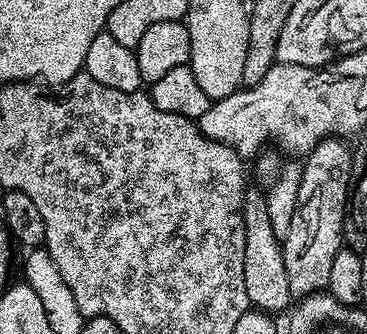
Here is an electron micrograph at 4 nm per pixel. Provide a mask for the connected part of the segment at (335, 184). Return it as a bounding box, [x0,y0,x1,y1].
[281,138,351,297]

